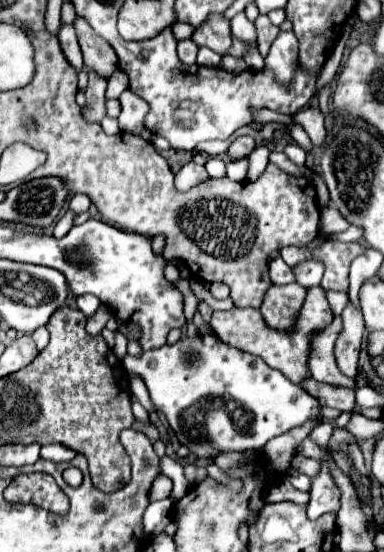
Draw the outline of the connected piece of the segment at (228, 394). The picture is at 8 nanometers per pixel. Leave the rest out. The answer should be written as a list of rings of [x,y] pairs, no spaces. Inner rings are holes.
[[[200,316],[194,318],[194,326],[196,326],[196,334],[192,338],[184,336],[172,346],[166,344],[162,348],[148,350],[140,358],[126,356],[122,362],[128,372],[138,374],[144,380],[154,408],[166,416],[180,444],[184,444],[190,452],[202,458],[212,458],[220,452],[230,452],[230,450],[236,450],[236,452],[260,450],[266,446],[268,440],[280,434],[286,434],[292,428],[298,428],[306,422],[322,422],[324,406],[322,402],[318,402],[318,398],[308,394],[302,386],[294,386],[294,382],[290,382],[282,372],[266,366],[262,358],[240,352],[224,344]],[[192,348],[200,354],[200,360],[190,366],[186,364],[186,352]],[[236,408],[238,408],[238,430],[234,424]]]

